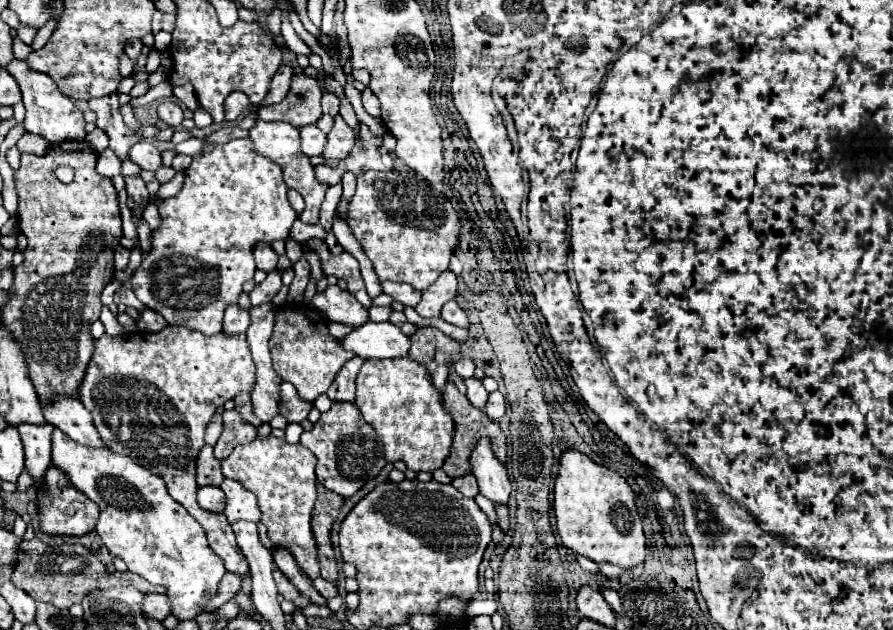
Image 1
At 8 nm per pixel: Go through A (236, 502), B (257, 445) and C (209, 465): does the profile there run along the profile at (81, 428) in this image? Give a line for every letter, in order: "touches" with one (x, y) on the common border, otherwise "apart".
A: apart
B: apart
C: apart

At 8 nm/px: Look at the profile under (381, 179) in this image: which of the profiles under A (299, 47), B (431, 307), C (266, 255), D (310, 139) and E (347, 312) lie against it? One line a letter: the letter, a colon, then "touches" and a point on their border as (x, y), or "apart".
A: apart
B: touches (435, 279)
C: apart
D: apart
E: apart

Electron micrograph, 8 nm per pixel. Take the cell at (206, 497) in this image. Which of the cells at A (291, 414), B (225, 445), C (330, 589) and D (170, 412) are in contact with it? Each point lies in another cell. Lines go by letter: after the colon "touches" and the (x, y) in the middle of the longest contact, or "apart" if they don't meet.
A: apart
B: apart
C: apart
D: touches (203, 507)

